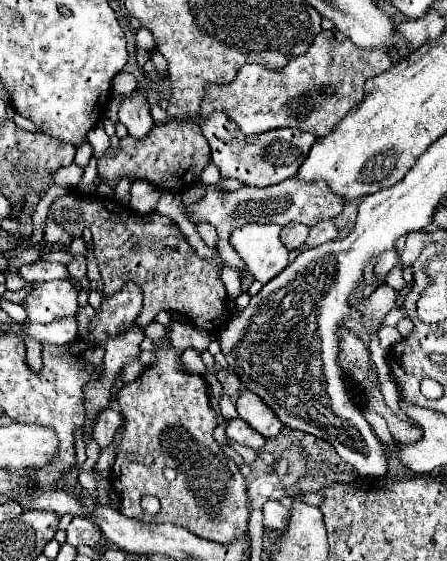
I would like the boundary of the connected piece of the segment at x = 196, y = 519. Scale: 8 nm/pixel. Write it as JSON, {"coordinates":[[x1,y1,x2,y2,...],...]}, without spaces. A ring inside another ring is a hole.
{"coordinates":[[171,344,157,348,155,354,155,362,145,368,135,382,123,386,117,396,125,426,111,470,111,482,121,498,121,512,139,520,141,498,153,494,159,498,161,510,155,516,141,514,143,522,171,522,205,540,233,542,247,534,247,486,237,464,225,456,213,438,217,422,215,410,209,402,207,382,203,376,191,374,183,368,181,352],[127,454,133,454,135,458,127,460],[145,454,153,456,151,466,143,464],[165,466,177,470,173,482,165,480]]}

